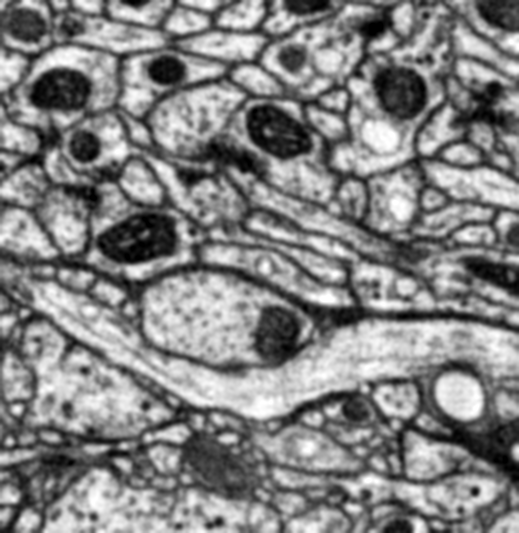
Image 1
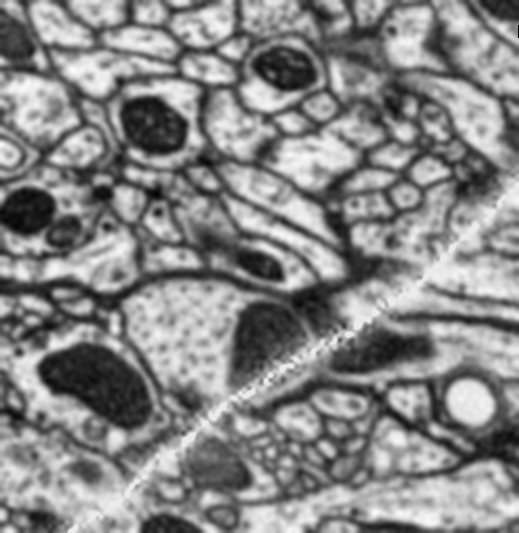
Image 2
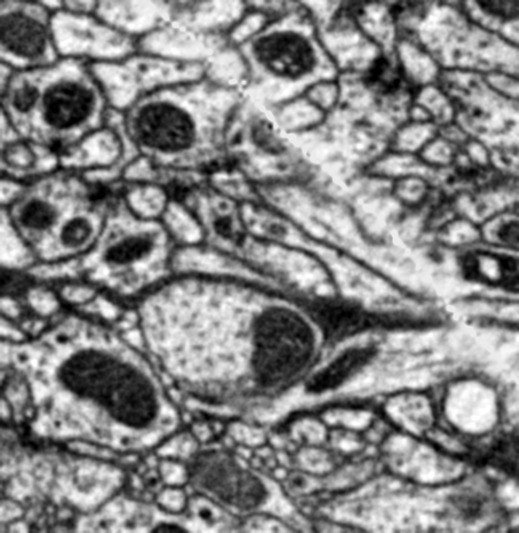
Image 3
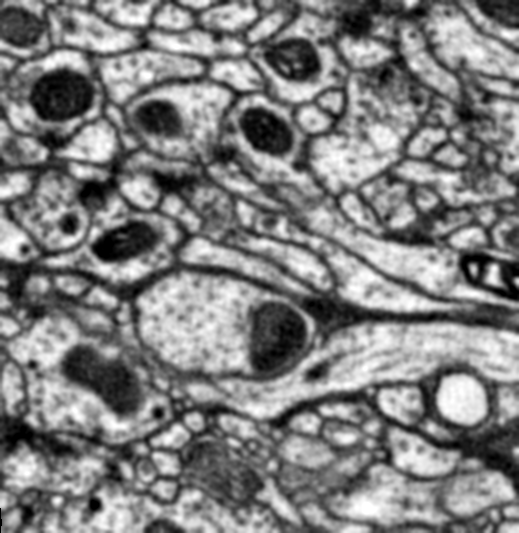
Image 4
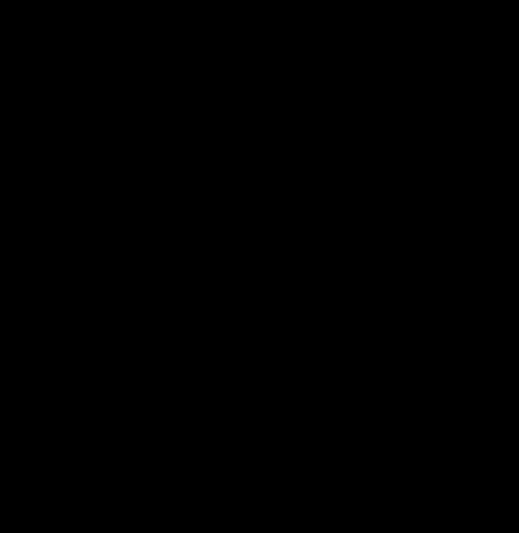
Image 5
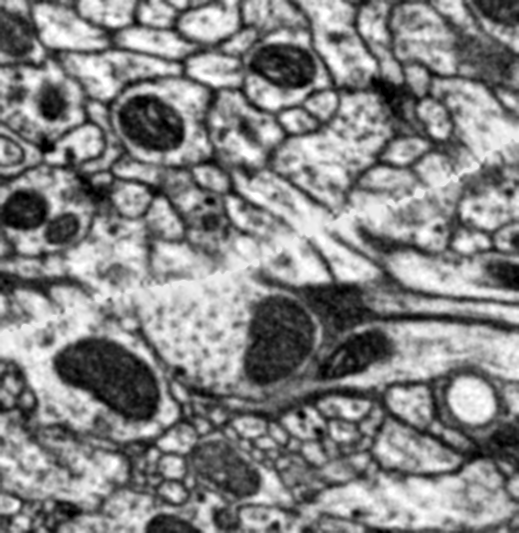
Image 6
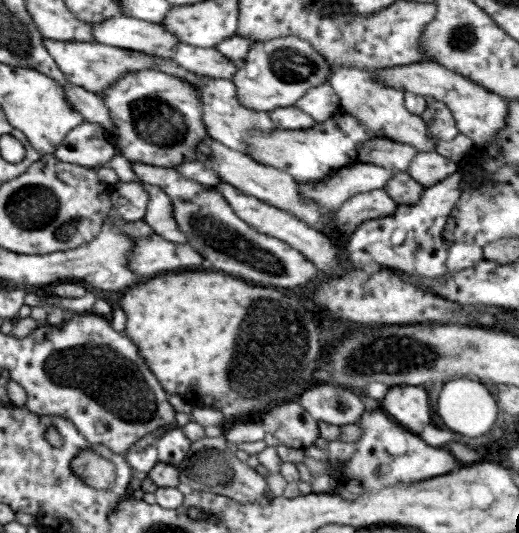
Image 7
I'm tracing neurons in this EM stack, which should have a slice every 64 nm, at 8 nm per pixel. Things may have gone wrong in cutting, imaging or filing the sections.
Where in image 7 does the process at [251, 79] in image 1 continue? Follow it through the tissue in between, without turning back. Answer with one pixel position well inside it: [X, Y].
[207, 62]

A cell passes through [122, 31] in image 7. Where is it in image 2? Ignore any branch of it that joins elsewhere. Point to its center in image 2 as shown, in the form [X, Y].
[161, 45]

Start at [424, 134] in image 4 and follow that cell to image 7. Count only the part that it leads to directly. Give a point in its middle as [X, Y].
[389, 153]

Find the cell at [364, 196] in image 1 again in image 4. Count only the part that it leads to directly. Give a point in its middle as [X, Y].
[356, 209]

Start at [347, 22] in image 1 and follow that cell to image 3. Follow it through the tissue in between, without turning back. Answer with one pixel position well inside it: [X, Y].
[286, 60]

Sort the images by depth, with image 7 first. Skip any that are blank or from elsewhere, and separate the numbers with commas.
7, 2, 6, 3, 4, 1

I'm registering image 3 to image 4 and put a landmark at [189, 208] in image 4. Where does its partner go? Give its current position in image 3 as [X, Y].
[196, 215]

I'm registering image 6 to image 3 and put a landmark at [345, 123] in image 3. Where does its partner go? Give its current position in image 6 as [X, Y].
[346, 132]

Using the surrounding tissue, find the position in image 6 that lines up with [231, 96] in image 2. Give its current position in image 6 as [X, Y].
[230, 94]

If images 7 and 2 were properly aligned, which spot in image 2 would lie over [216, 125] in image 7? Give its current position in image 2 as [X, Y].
[211, 129]

